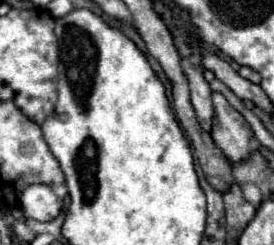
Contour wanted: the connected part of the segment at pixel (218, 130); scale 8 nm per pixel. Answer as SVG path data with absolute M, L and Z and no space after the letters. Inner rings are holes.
M213 93L213 125L211 125L211 137L217 143L217 147L227 155L229 161L241 163L249 159L251 149L249 143L255 137L253 129L245 121L245 117L229 105L229 101L221 93Z

